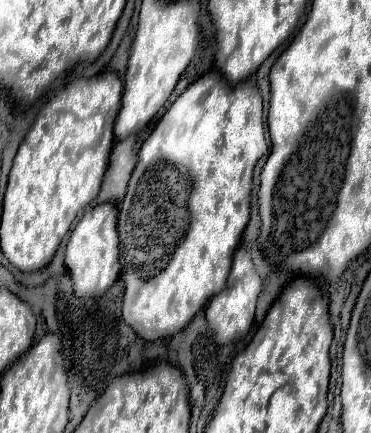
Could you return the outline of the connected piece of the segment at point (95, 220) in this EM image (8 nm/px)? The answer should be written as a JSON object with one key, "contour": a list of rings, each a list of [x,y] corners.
{"contour":[[[106,202],[96,208],[90,208],[76,228],[70,234],[66,246],[66,268],[74,282],[74,294],[82,298],[102,296],[118,278],[120,262],[118,262],[118,230],[116,230],[116,208]]]}

